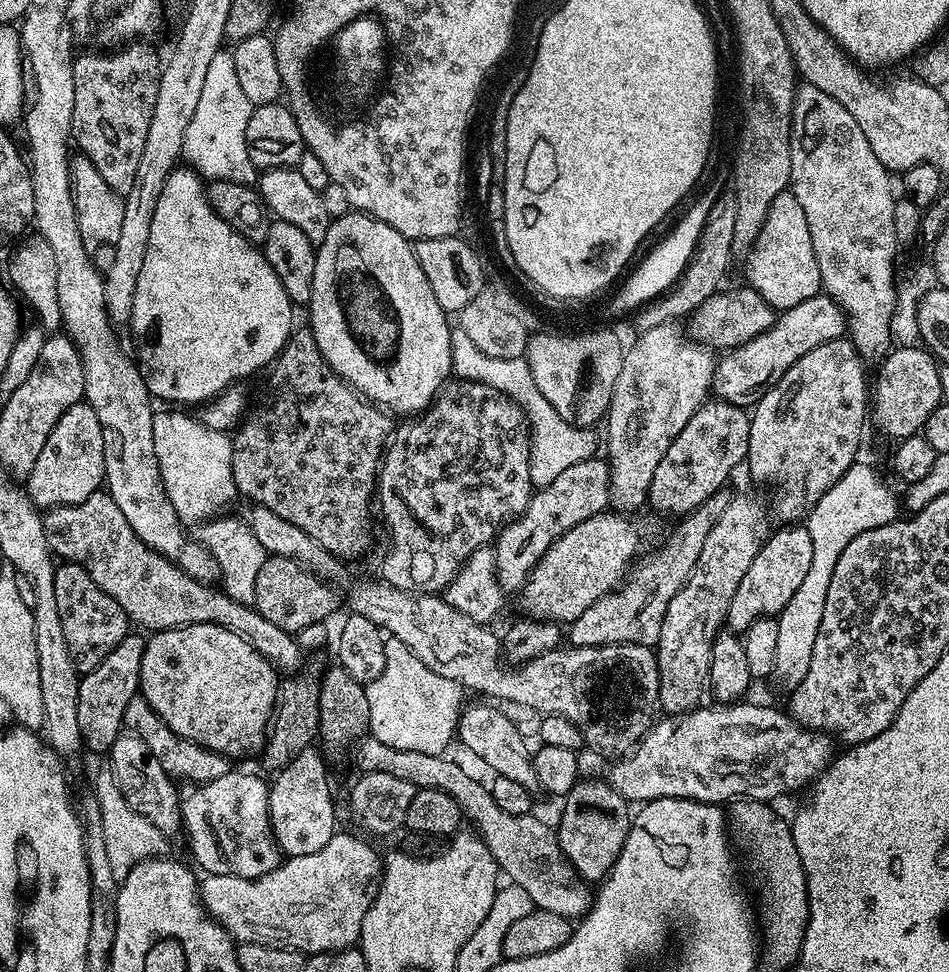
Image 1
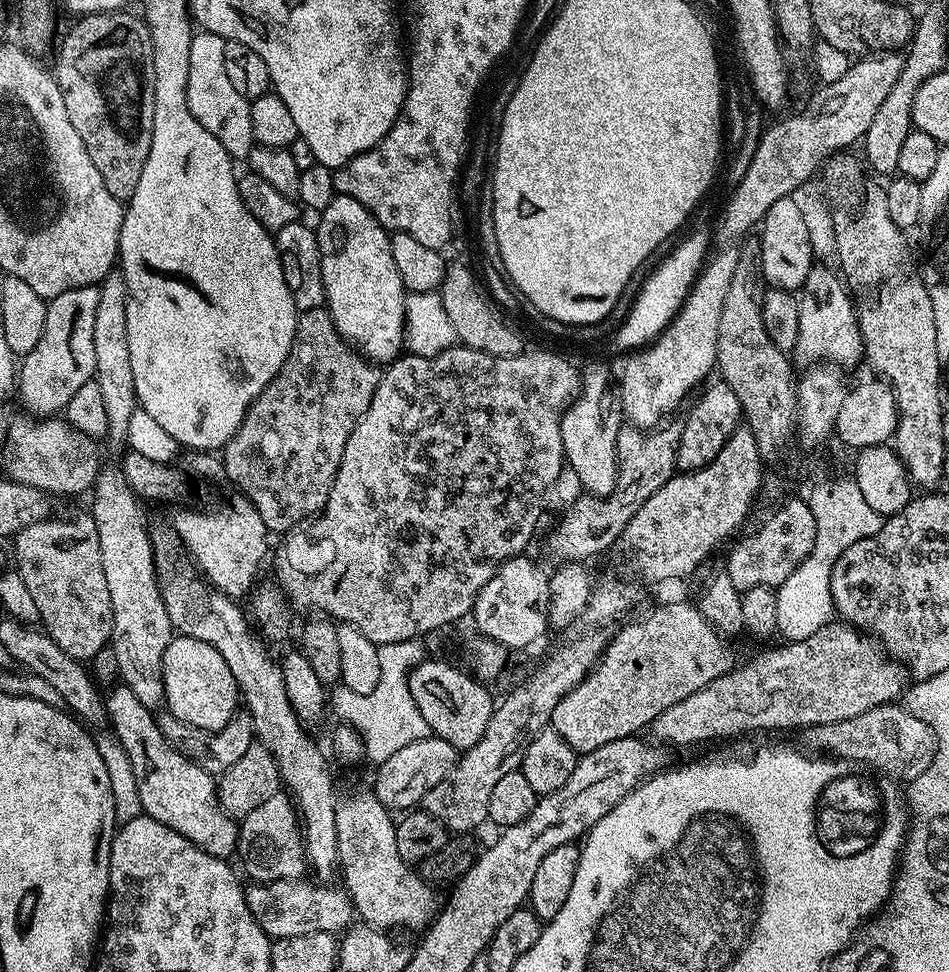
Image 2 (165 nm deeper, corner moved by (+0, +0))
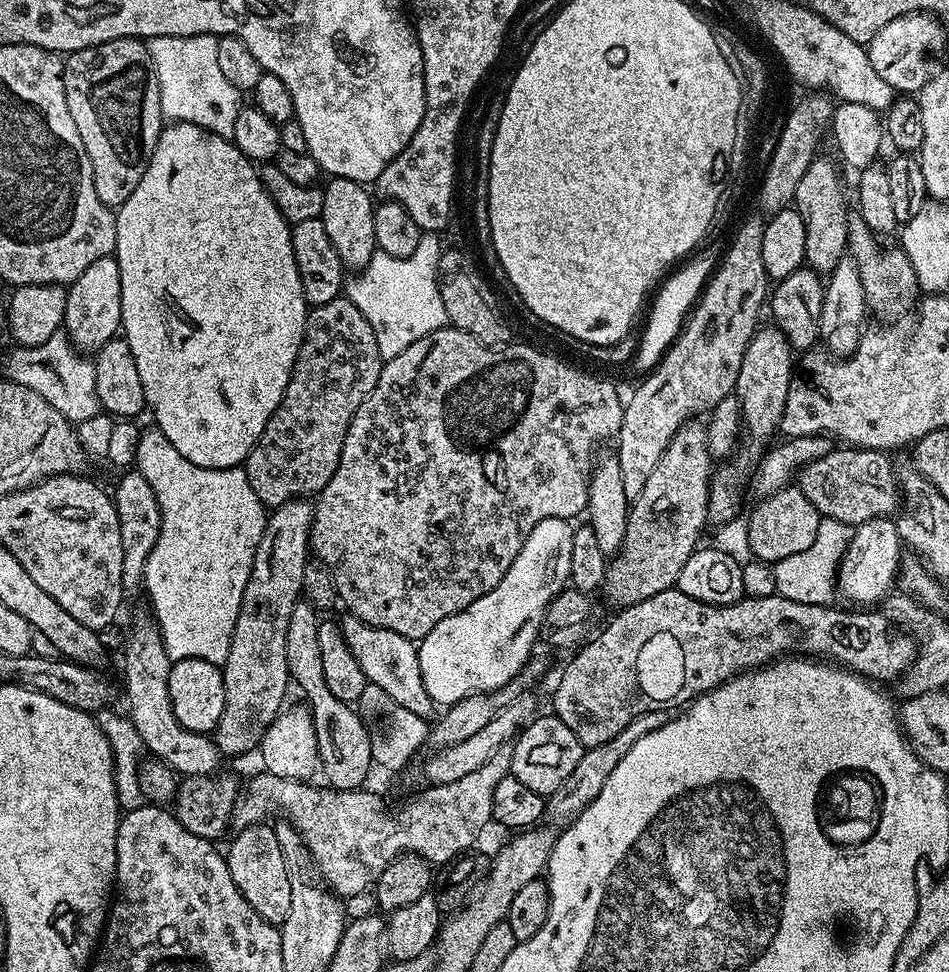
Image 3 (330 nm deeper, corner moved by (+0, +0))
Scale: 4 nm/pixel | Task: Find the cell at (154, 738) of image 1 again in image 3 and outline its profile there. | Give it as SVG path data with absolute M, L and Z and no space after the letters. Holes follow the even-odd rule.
M307 499L291 500L271 509L265 522L265 532L254 554L253 569L246 582L245 596L242 598L241 612L234 626L229 656L226 663L226 699L222 718L218 718L214 729L216 747L225 757L240 756L259 745L264 729L285 707L284 695L290 687L286 662L286 632L290 614L295 604L301 600L304 587L302 574L310 563L310 537L312 534L313 505Z

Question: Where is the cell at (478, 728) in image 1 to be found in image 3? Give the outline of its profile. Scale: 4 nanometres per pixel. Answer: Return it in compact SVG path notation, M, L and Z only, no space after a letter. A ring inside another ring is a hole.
M345 615L345 620L339 621L342 630L342 638L346 638L346 646L350 646L350 654L358 658L358 666L362 666L362 674L368 679L369 685L374 689L381 688L379 691L385 696L389 696L392 703L410 710L410 714L418 714L425 718L431 717L434 705L430 694L426 694L426 686L422 682L422 674L418 666L418 648L413 641L407 640L402 634L394 634L394 630L382 630L369 624L364 624L357 616Z

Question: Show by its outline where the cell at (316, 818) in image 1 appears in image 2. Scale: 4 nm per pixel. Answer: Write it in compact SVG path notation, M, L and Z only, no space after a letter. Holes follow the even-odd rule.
M283 791L274 798L262 802L255 810L250 810L238 824L240 833L236 839L235 855L240 856L239 867L244 867L243 875L249 881L268 884L272 880L299 880L305 875L304 838L302 825L298 819L295 803Z

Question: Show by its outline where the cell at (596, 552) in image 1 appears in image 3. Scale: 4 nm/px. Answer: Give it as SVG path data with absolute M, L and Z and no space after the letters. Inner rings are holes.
M775 326L761 327L746 346L734 393L740 400L742 443L727 462L721 463L724 464L721 468L719 465L713 471L712 479L708 481L708 519L713 525L728 524L739 514L740 503L744 500L744 487L749 487L750 477L757 471L757 465L766 452L764 443L779 430L783 420L785 423L794 375L792 355L794 349Z

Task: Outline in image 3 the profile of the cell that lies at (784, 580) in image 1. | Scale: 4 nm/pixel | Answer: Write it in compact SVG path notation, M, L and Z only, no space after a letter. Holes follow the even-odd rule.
M784 487L772 496L763 497L759 503L748 520L748 548L755 559L775 562L790 558L790 554L808 549L814 538L818 538L821 514L814 510L810 498L802 494L800 487Z

